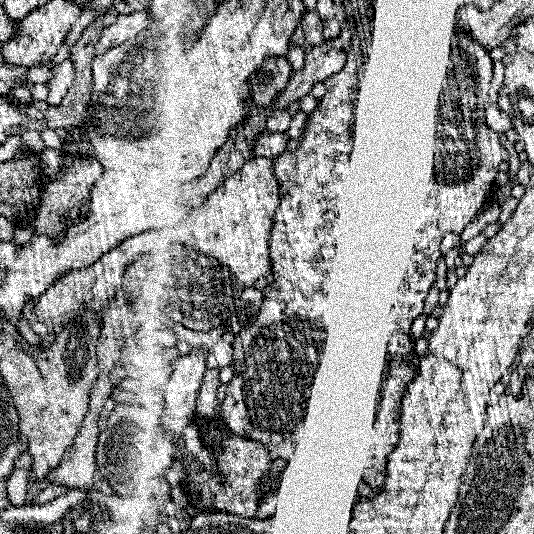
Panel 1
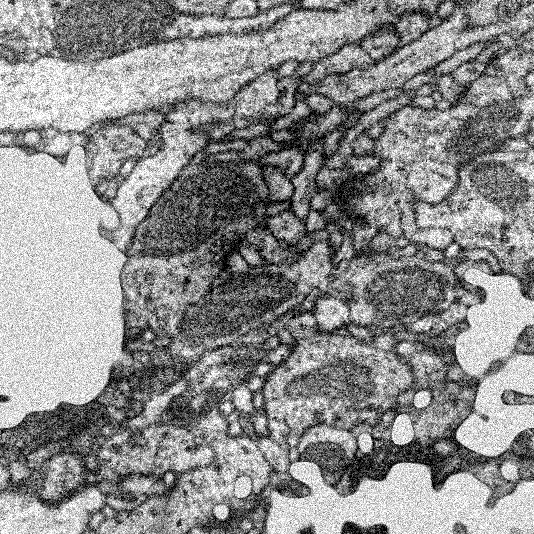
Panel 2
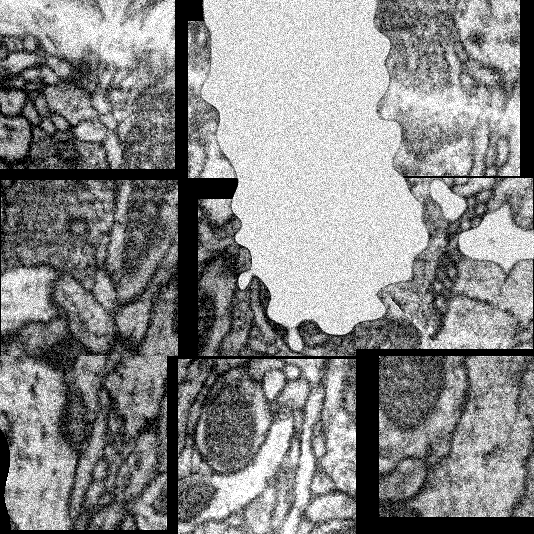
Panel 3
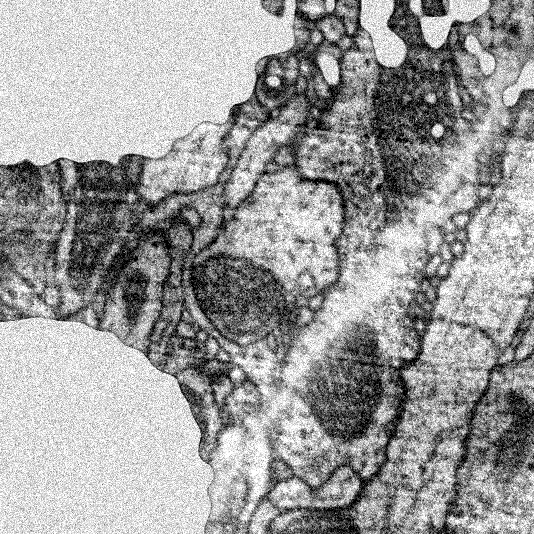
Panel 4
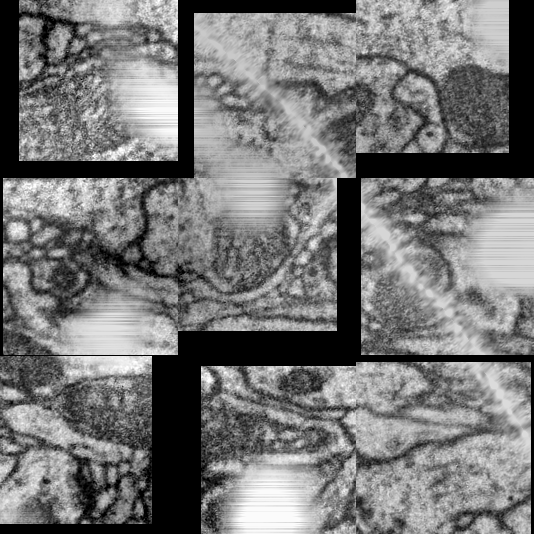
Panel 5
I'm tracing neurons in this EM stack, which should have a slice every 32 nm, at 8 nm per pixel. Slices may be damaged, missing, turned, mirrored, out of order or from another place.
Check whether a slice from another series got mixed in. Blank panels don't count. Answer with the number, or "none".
2

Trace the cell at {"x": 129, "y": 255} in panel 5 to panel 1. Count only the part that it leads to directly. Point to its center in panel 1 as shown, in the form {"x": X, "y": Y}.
{"x": 273, "y": 145}

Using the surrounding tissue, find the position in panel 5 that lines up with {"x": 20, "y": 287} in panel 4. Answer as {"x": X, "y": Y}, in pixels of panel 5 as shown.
{"x": 332, "y": 493}

